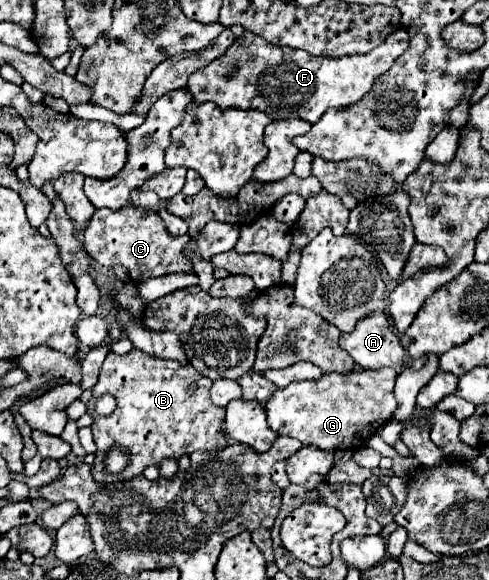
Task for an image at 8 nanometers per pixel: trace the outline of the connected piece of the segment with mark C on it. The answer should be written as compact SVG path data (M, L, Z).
M134 205L122 207L118 211L112 209L96 209L86 231L84 231L84 251L100 265L114 267L124 265L134 283L142 283L152 277L162 277L176 271L190 271L190 259L184 255L184 245L188 243L188 235L174 237L166 235L162 227L162 219L156 211L138 209Z

